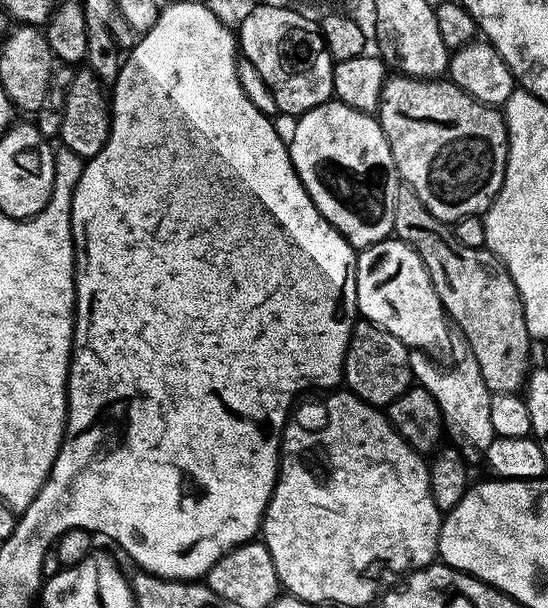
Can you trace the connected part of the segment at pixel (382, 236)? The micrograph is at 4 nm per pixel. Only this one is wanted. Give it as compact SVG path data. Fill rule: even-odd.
M333 98L302 113L293 124L288 153L322 218L357 250L389 239L393 235L394 198L402 181L379 119Z

